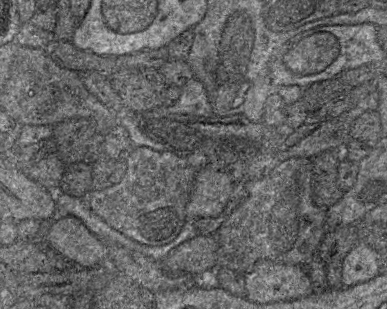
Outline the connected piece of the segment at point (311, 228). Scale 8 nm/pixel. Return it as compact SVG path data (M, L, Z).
M295 157L280 162L268 175L261 179L247 180L245 198L213 234L218 242L216 268L228 268L244 274L258 260L262 259L298 265L309 262L315 257L326 234L327 209L316 205L313 200L312 177L312 159Z

